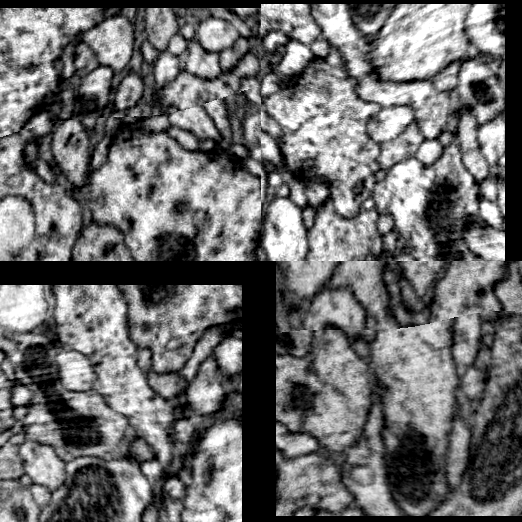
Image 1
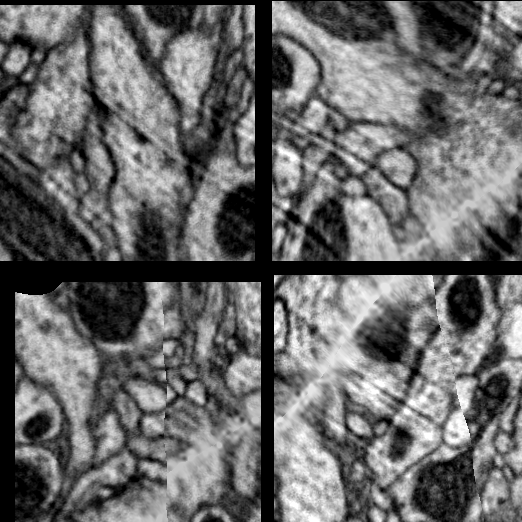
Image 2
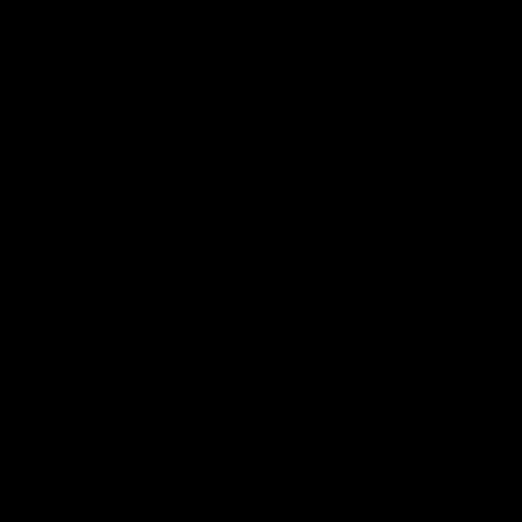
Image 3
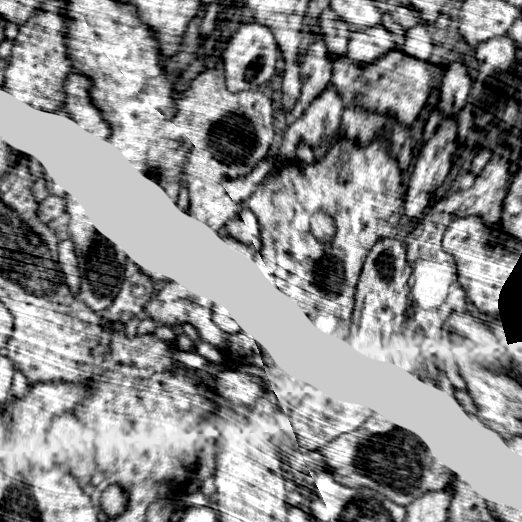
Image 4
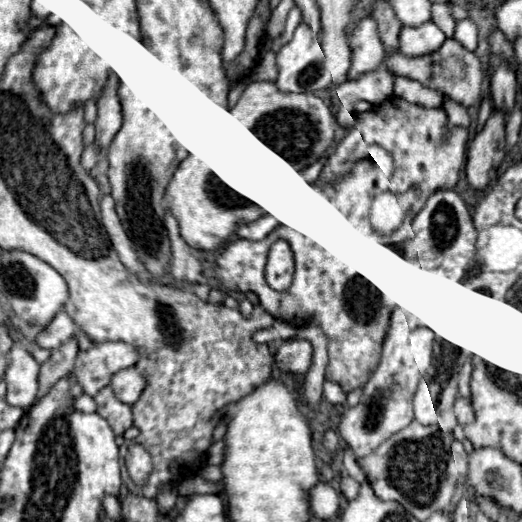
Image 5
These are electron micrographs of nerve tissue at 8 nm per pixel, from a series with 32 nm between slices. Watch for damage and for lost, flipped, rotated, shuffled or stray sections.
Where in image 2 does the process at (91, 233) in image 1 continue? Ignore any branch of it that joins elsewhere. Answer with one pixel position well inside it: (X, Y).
(454, 337)

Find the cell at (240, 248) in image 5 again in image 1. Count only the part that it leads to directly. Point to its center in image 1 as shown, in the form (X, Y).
(177, 291)

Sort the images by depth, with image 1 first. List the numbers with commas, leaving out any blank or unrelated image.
1, 4, 2, 5

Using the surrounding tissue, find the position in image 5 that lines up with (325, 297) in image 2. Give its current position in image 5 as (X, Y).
(360, 212)

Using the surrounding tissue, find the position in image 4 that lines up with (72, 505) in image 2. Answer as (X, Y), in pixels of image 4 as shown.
(281, 163)

